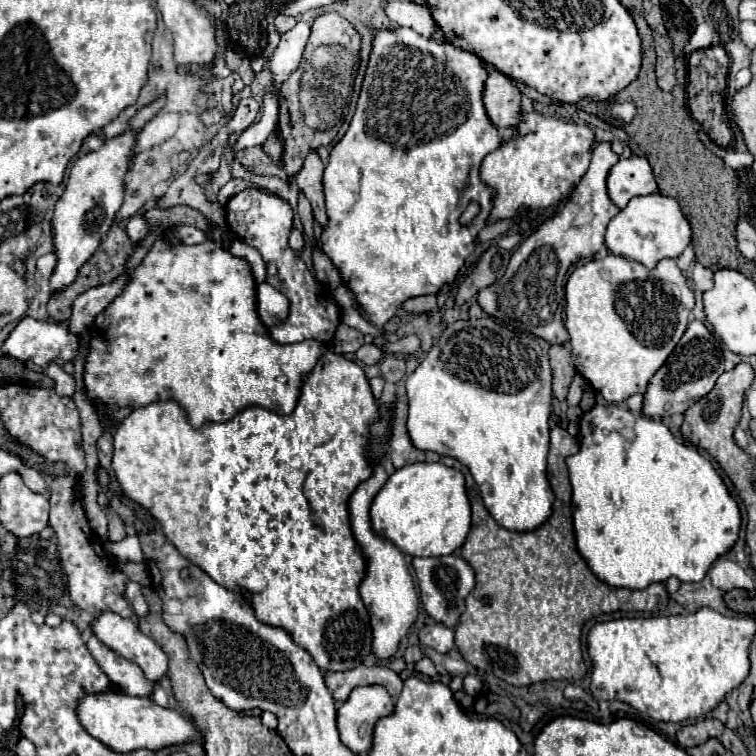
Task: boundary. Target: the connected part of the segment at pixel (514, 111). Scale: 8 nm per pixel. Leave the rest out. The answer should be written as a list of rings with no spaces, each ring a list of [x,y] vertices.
[[[491,72],[485,82],[485,110],[495,126],[517,128],[521,124],[521,90],[501,72]]]

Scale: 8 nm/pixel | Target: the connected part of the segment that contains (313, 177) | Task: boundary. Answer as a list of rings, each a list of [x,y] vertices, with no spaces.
[[[309,152],[301,172],[295,176],[295,182],[297,182],[299,190],[305,194],[305,198],[311,202],[315,222],[319,222],[321,228],[327,228],[325,194],[323,194],[323,168],[325,166],[319,160],[317,152]]]

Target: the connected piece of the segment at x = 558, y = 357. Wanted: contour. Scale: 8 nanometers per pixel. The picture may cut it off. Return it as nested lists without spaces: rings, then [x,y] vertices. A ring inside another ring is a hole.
[[[551,346],[549,360],[551,360],[551,370],[553,370],[553,394],[557,400],[563,402],[567,398],[571,378],[575,376],[575,366],[573,366],[567,346]]]

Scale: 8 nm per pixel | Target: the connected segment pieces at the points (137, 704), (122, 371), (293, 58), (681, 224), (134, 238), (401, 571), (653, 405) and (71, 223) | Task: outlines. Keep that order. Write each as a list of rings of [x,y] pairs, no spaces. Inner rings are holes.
[[[107,692],[101,696],[85,696],[77,708],[77,716],[85,730],[111,748],[117,754],[129,754],[135,750],[151,750],[159,752],[161,748],[185,744],[185,742],[201,742],[201,732],[195,728],[191,720],[181,716],[171,708],[161,708],[153,704],[151,698],[129,696],[123,692]]]
[[[157,240],[149,254],[145,256],[145,260],[137,266],[137,270],[131,276],[131,282],[127,284],[125,292],[121,292],[121,296],[117,296],[97,318],[95,318],[95,330],[91,336],[91,350],[89,350],[89,358],[85,364],[85,388],[87,388],[87,396],[91,400],[97,402],[105,402],[109,406],[131,406],[131,408],[141,408],[147,406],[151,402],[157,400],[177,400],[189,416],[189,422],[199,428],[203,422],[211,420],[211,422],[225,422],[231,420],[237,412],[241,412],[241,408],[245,406],[261,406],[265,410],[271,410],[275,414],[291,414],[297,406],[297,400],[301,396],[303,390],[303,382],[305,378],[311,374],[311,370],[315,368],[319,356],[323,354],[323,346],[315,340],[303,340],[297,344],[277,344],[267,328],[261,324],[257,310],[255,310],[255,280],[251,274],[251,268],[245,264],[245,260],[231,256],[225,248],[221,248],[219,244],[207,240],[203,244],[197,246],[167,246],[167,242]]]
[[[303,20],[297,22],[289,32],[285,32],[281,36],[281,42],[279,42],[277,50],[273,52],[273,56],[269,60],[265,58],[265,64],[269,64],[269,70],[273,72],[273,80],[277,84],[285,82],[289,78],[289,74],[299,66],[301,54],[309,40],[309,34],[311,34],[311,24],[307,24]]]
[[[661,194],[637,196],[633,198],[607,226],[605,244],[609,252],[641,262],[645,268],[653,270],[663,258],[679,258],[679,254],[691,244],[691,224],[681,212],[681,206],[675,198]]]
[[[137,214],[137,216],[133,216],[133,218],[127,222],[125,230],[127,230],[133,246],[139,246],[139,242],[141,242],[143,238],[147,238],[147,234],[151,232],[151,224],[149,224],[149,220],[147,220],[143,214]]]
[[[381,418],[379,422],[375,422],[371,426],[371,438],[373,438],[373,442],[371,442],[369,456],[375,464],[375,472],[365,484],[359,484],[357,492],[353,492],[353,496],[349,498],[349,512],[351,512],[351,520],[353,520],[353,534],[357,536],[357,542],[361,544],[361,548],[365,548],[365,556],[369,556],[367,576],[361,582],[359,592],[361,592],[361,598],[363,598],[367,612],[369,612],[369,618],[371,618],[373,654],[377,660],[391,660],[399,648],[399,642],[407,636],[407,632],[411,630],[411,626],[417,620],[419,598],[415,594],[413,580],[407,572],[403,552],[393,542],[377,536],[371,528],[369,508],[371,508],[375,494],[381,490],[381,486],[387,480],[387,472],[381,466],[381,460],[385,456],[385,446],[387,446],[387,420],[385,418]]]
[[[701,320],[689,322],[683,338],[667,358],[667,362],[657,370],[653,380],[649,382],[649,388],[645,392],[645,404],[643,412],[651,418],[663,418],[673,414],[683,414],[693,402],[707,396],[717,378],[725,372],[723,368],[723,354],[717,338],[709,332],[709,328]]]
[[[165,98],[141,108],[135,118],[131,120],[133,132],[127,132],[125,136],[107,140],[101,150],[89,152],[81,158],[75,160],[75,164],[69,170],[69,180],[67,186],[61,194],[61,198],[55,204],[55,214],[53,214],[53,246],[55,246],[55,256],[57,264],[51,276],[51,294],[57,294],[65,290],[75,278],[83,262],[87,262],[95,250],[99,248],[101,238],[107,234],[109,226],[113,224],[113,218],[117,210],[123,204],[123,180],[127,174],[127,164],[131,160],[131,148],[135,144],[135,134],[163,108]]]

